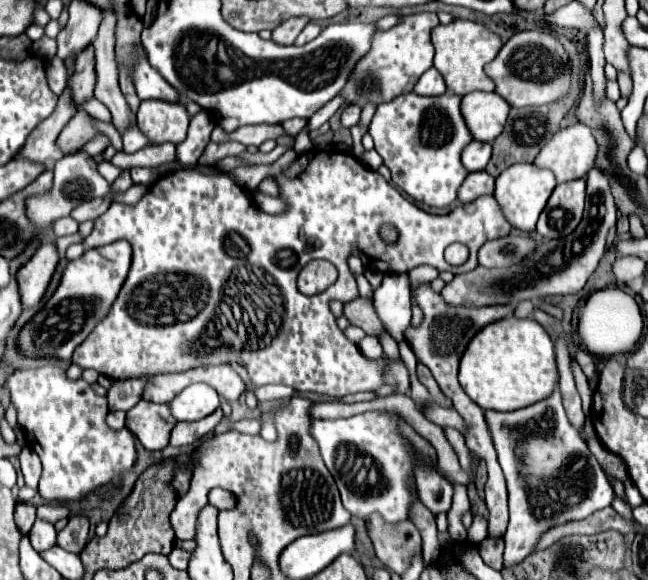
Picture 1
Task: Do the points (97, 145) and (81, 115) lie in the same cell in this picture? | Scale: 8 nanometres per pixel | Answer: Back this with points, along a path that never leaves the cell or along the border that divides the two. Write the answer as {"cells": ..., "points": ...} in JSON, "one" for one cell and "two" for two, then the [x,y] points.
{"cells":"two","points":[[80,150],[81,146],[84,146],[88,141],[94,139],[94,137],[99,136],[100,133]]}

